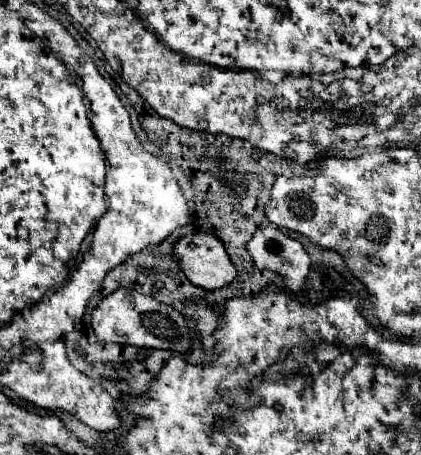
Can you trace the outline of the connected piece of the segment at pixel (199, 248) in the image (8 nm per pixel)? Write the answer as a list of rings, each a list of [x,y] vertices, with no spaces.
[[[195,232],[183,236],[175,246],[175,254],[185,276],[203,290],[225,288],[239,276],[223,242],[213,234]]]

